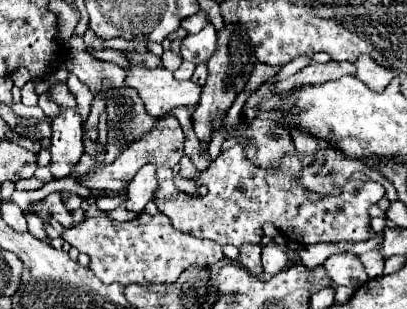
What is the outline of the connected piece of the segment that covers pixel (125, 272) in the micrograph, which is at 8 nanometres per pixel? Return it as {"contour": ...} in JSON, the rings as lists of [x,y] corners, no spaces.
{"contour":[[[157,212],[155,216],[139,214],[129,222],[115,222],[111,218],[85,218],[85,222],[81,222],[79,226],[65,228],[61,238],[75,246],[79,252],[91,256],[89,268],[105,284],[117,282],[121,286],[127,286],[131,282],[175,282],[179,274],[191,264],[211,266],[223,260],[223,250],[217,242],[175,230],[171,220],[161,212]]]}

